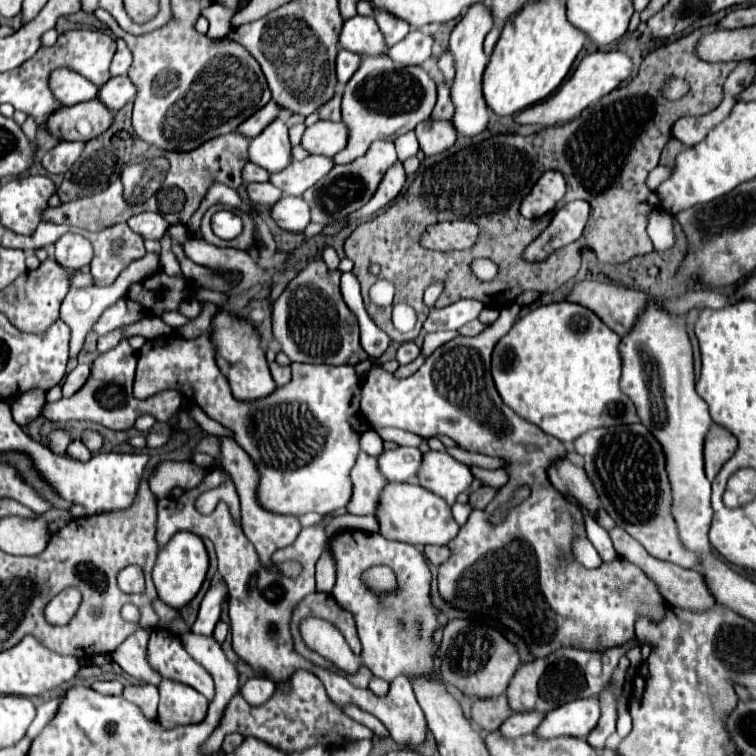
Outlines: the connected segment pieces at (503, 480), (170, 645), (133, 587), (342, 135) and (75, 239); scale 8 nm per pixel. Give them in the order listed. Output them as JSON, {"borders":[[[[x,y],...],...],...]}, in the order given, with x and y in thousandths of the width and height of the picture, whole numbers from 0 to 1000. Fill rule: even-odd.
{"borders":[[[[623,616],[626,630],[638,638],[638,643],[661,646],[672,638],[672,627],[665,620],[643,622],[631,616]]],[[[204,833],[196,849],[196,876],[214,897],[249,905],[265,918],[270,918],[275,926],[280,926],[283,921],[280,897],[262,876],[254,873],[254,868],[243,860],[235,841]]],[[[169,749],[156,759],[156,775],[164,783],[190,783],[190,759],[183,749]]],[[[418,161],[415,167],[405,169],[399,180],[399,193],[407,198],[407,204],[423,204],[423,206],[442,206],[447,204],[460,188],[460,169],[455,161]]],[[[90,307],[74,320],[71,339],[82,352],[106,357],[122,344],[122,323],[111,312]]]]}

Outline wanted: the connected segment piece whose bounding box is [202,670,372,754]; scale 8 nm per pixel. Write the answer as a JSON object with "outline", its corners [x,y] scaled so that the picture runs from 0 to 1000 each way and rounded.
{"outline":[[[394,886],[381,897],[381,913],[376,913],[368,905],[362,913],[362,921],[344,937],[333,937],[323,929],[323,923],[310,921],[296,939],[291,960],[267,984],[270,995],[280,997],[280,995],[291,992],[296,974],[307,971],[307,968],[315,968],[320,974],[344,976],[352,984],[357,984],[368,992],[376,992],[378,997],[399,995],[413,987],[429,987],[431,992],[444,992],[444,989],[455,987],[458,981],[492,976],[492,968],[484,960],[460,950],[452,939],[447,939],[447,934],[442,934],[439,926],[434,923],[426,902],[413,889],[402,889],[402,886]]]}

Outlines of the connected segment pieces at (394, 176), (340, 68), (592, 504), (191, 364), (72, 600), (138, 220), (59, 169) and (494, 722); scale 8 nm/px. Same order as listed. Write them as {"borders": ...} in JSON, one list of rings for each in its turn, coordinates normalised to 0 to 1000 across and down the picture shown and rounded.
{"borders":[[[[526,212],[526,214],[519,220],[519,225],[513,225],[513,228],[508,230],[508,238],[503,241],[500,251],[497,251],[495,259],[487,265],[487,270],[479,272],[476,278],[471,278],[468,283],[463,283],[463,288],[466,288],[466,291],[476,291],[476,288],[484,288],[484,286],[500,280],[503,275],[513,272],[513,270],[529,257],[534,241],[537,241],[537,230],[534,230],[532,214]]],[[[450,66],[447,77],[444,77],[444,101],[450,111],[458,111],[466,98],[474,93],[476,87],[476,71],[466,71],[460,66]]],[[[746,606],[728,616],[725,632],[741,653],[757,656],[788,688],[788,680],[794,675],[794,661],[791,661],[791,653],[788,653],[783,638],[778,635],[778,630],[772,627],[770,619],[759,616],[754,608]]],[[[214,444],[193,450],[183,463],[177,521],[190,529],[230,513],[246,526],[251,524],[280,556],[299,563],[339,614],[344,627],[339,659],[349,675],[386,683],[405,677],[437,680],[455,672],[466,656],[460,627],[476,598],[476,574],[460,561],[460,553],[476,545],[476,503],[460,481],[415,484],[386,479],[384,487],[386,500],[381,508],[368,511],[344,529],[317,532],[307,524],[302,503],[283,479],[283,458],[275,444],[257,450]]],[[[82,780],[77,788],[71,788],[61,807],[58,807],[58,815],[66,825],[90,825],[93,817],[98,815],[98,807],[103,807],[103,799],[106,799],[106,783],[103,780]]],[[[188,280],[188,283],[180,283],[169,291],[169,299],[185,310],[188,315],[196,315],[196,317],[212,317],[220,304],[222,304],[222,294],[206,283],[206,280]]],[[[79,188],[69,198],[58,201],[56,220],[63,230],[85,230],[106,206],[111,188]]],[[[669,918],[661,923],[648,923],[648,926],[627,926],[624,937],[619,942],[622,952],[630,955],[640,968],[653,968],[664,960],[664,955],[675,947],[675,934],[669,926]]]]}

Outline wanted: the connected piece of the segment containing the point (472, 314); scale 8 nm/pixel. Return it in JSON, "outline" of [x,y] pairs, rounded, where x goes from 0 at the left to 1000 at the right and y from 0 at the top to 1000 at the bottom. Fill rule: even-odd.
{"outline":[[[606,397],[587,407],[571,407],[561,426],[561,437],[563,439],[606,437],[616,426],[630,423],[635,410],[638,410],[638,402],[630,397]]]}

